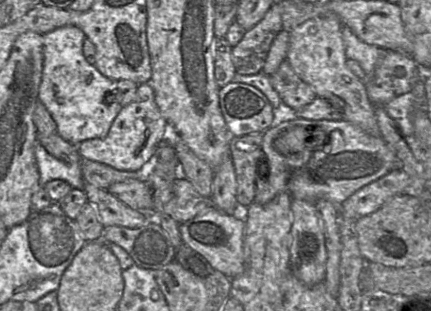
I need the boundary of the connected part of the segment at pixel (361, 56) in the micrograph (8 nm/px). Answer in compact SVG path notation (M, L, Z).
M343 26L342 37L343 37L343 42L345 46L345 54L346 54L347 59L357 61L359 65L361 66L361 68L366 73L367 79L371 78L373 76L377 62L380 60L380 58L384 54L384 51L389 51L389 50L384 50L384 49L378 48L373 45L369 45L361 41L348 27Z

